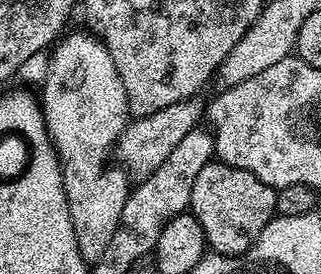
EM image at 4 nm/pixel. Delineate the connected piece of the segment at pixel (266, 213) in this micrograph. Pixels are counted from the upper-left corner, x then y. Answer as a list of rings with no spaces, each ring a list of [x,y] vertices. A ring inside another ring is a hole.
[[[210,162],[195,177],[189,208],[199,226],[203,226],[206,245],[212,251],[222,252],[224,256],[239,256],[252,248],[258,234],[273,219],[277,210],[277,189],[259,182],[259,178],[247,170]]]

